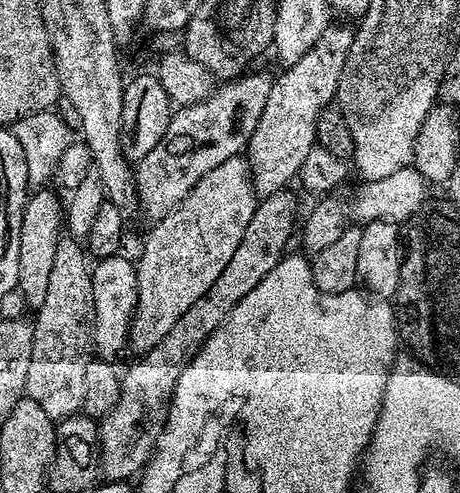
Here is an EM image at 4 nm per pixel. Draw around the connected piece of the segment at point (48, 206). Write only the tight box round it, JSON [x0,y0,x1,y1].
[17,189,63,309]

